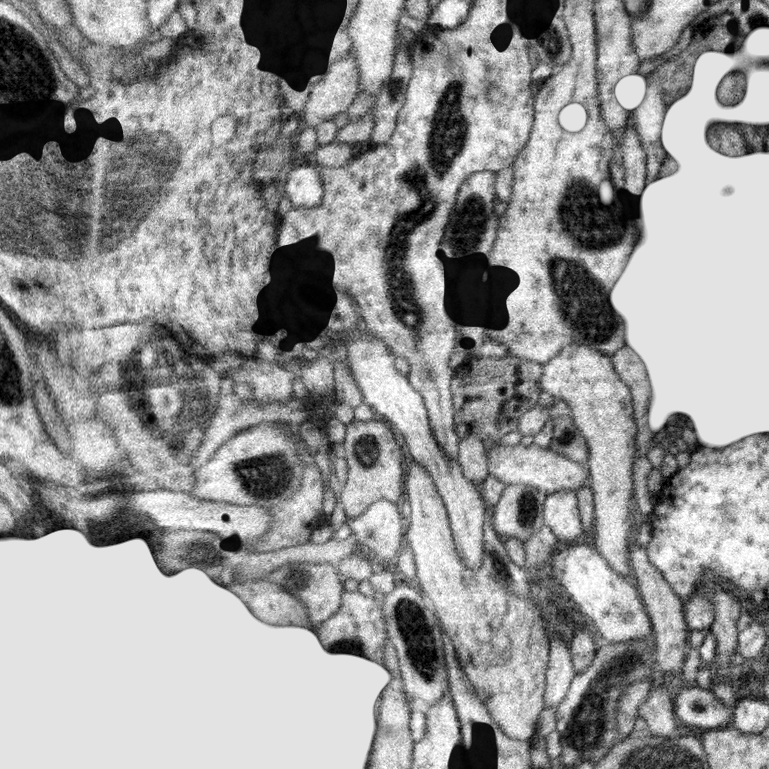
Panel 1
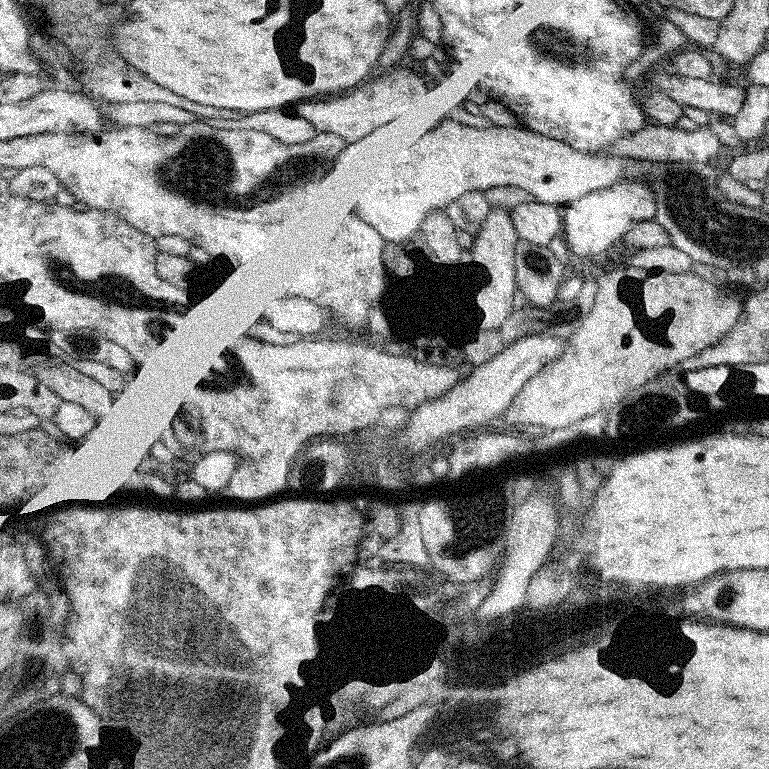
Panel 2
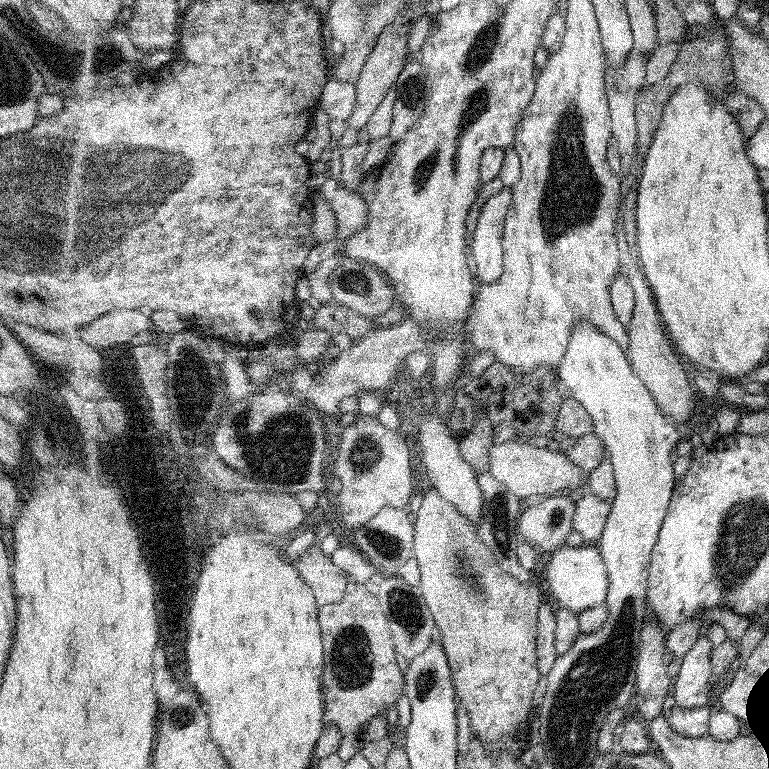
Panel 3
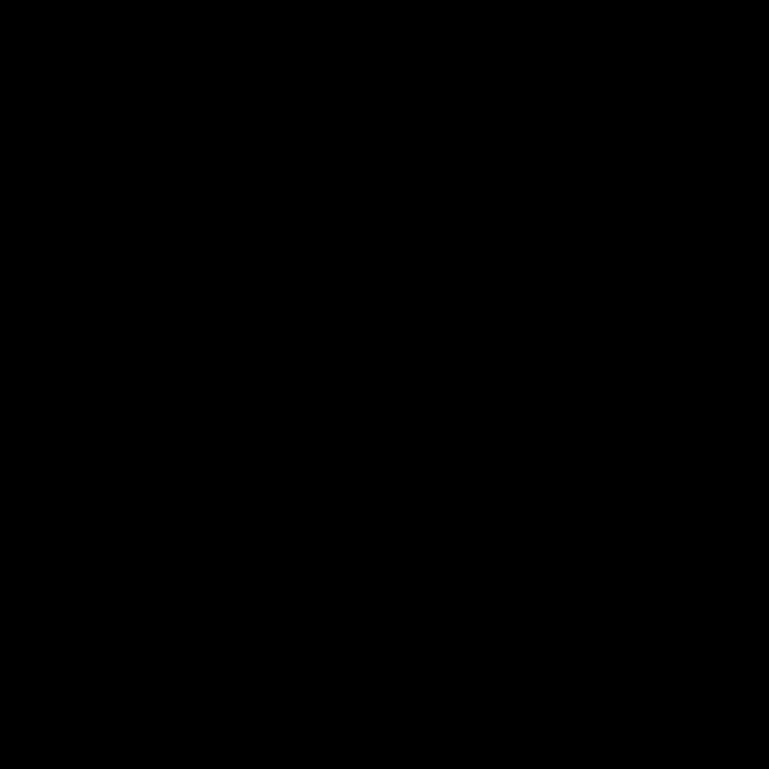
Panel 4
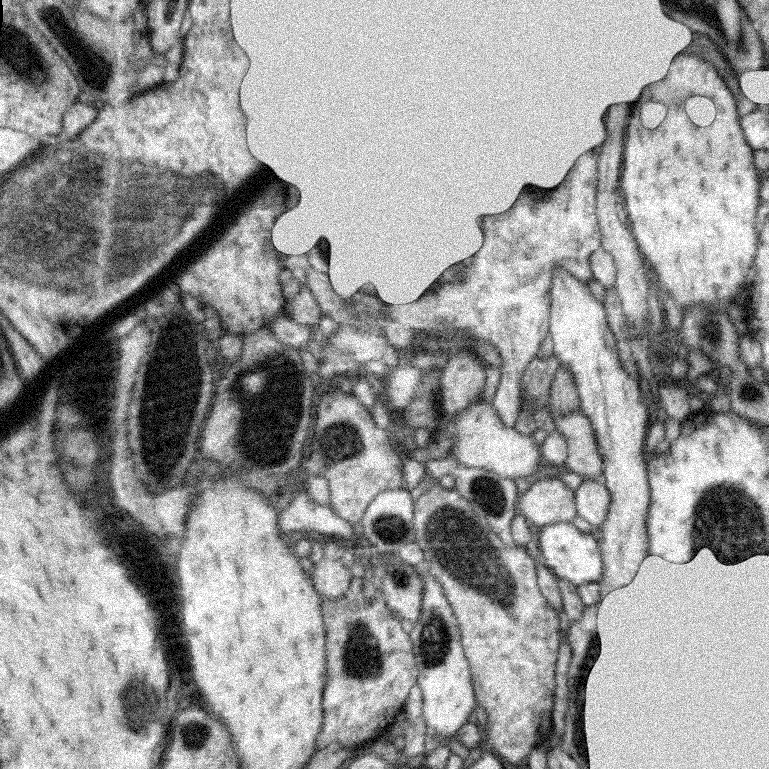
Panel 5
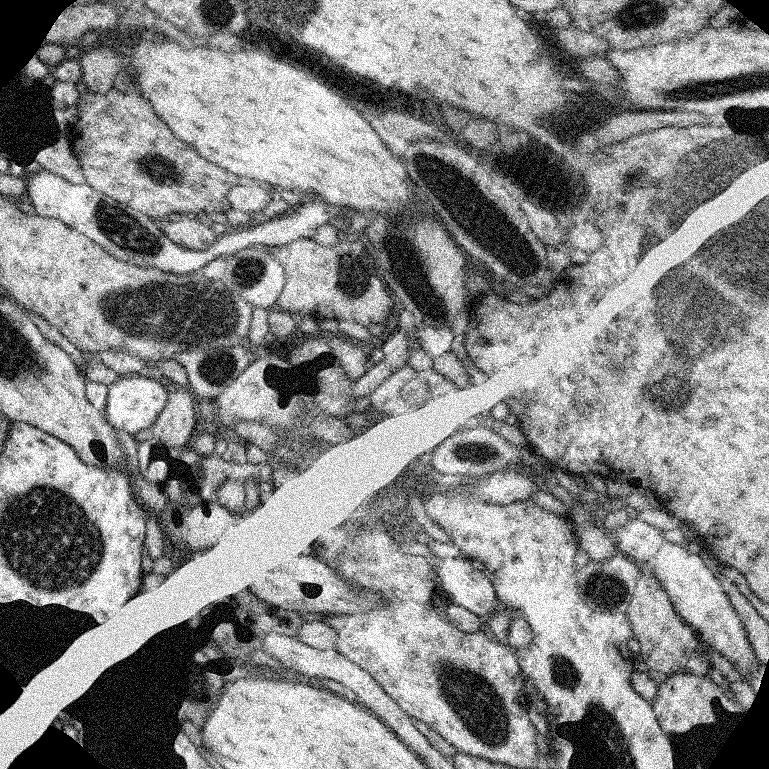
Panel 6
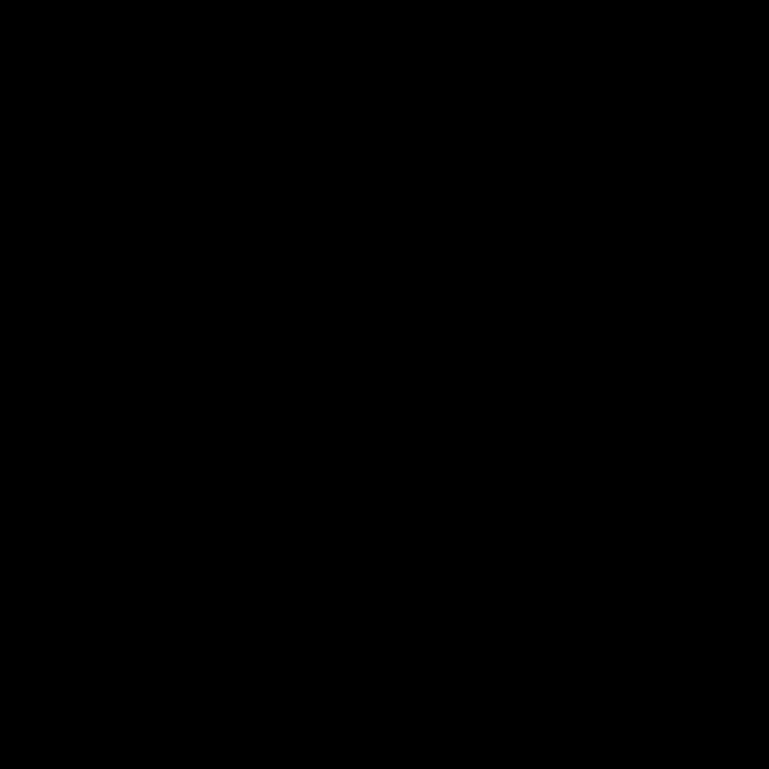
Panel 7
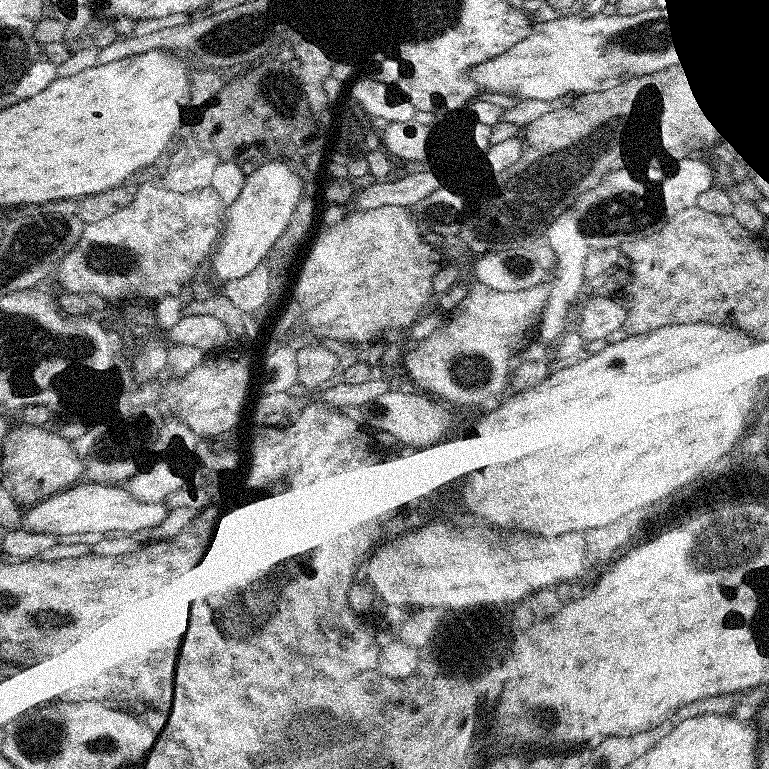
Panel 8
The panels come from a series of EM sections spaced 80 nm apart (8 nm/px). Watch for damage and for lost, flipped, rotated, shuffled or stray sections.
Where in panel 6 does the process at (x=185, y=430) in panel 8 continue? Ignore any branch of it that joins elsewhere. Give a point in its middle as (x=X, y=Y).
(x=592, y=541)

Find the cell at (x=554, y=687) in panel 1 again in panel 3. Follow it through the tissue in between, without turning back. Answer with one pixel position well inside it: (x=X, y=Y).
(x=546, y=651)

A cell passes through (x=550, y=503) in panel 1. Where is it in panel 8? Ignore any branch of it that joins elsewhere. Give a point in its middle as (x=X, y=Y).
(x=379, y=98)

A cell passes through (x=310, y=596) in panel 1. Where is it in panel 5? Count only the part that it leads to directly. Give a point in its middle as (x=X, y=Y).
(x=331, y=576)

